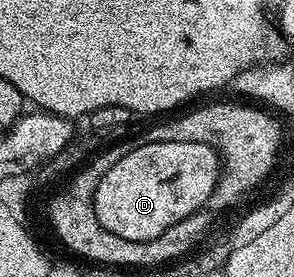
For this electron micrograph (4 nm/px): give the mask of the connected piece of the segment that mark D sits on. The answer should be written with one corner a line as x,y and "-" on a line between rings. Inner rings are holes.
152,142
138,146
131,154
126,154
121,162
105,170
105,178
97,182
95,191
95,213
97,222
117,234
117,238
129,238
129,242
145,242
157,238
162,232
200,211
215,193
220,184
220,155
209,145
201,142

